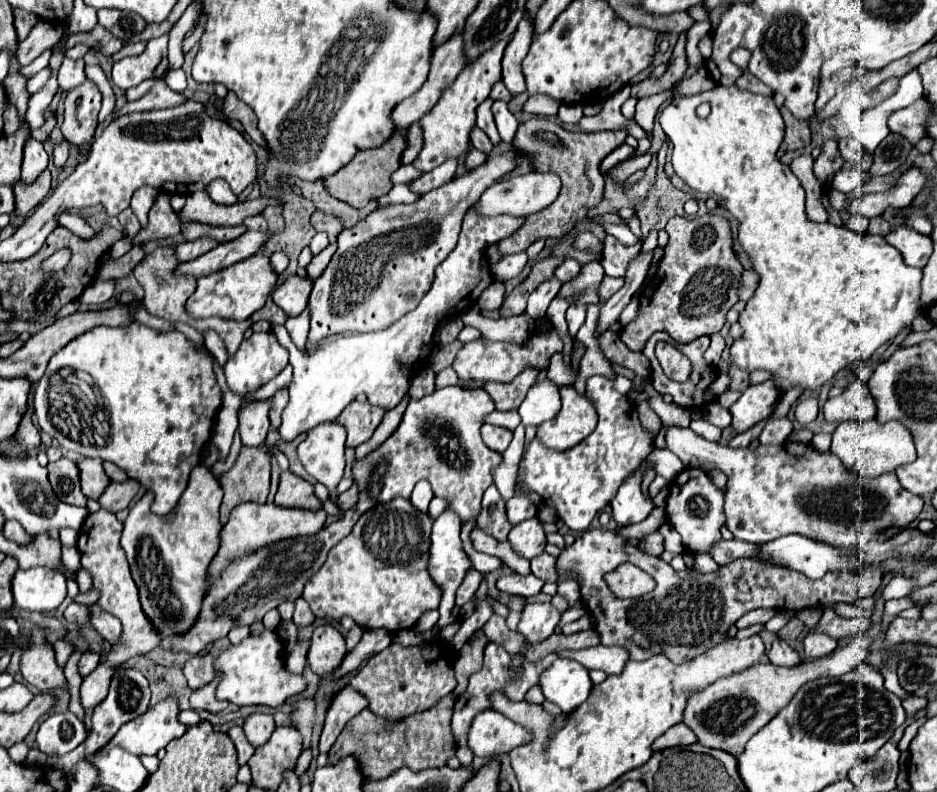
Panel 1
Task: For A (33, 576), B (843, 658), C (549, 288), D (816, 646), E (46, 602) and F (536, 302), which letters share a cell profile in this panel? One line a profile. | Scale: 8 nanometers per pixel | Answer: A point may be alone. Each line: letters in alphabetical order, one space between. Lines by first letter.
A E
B
C F
D

